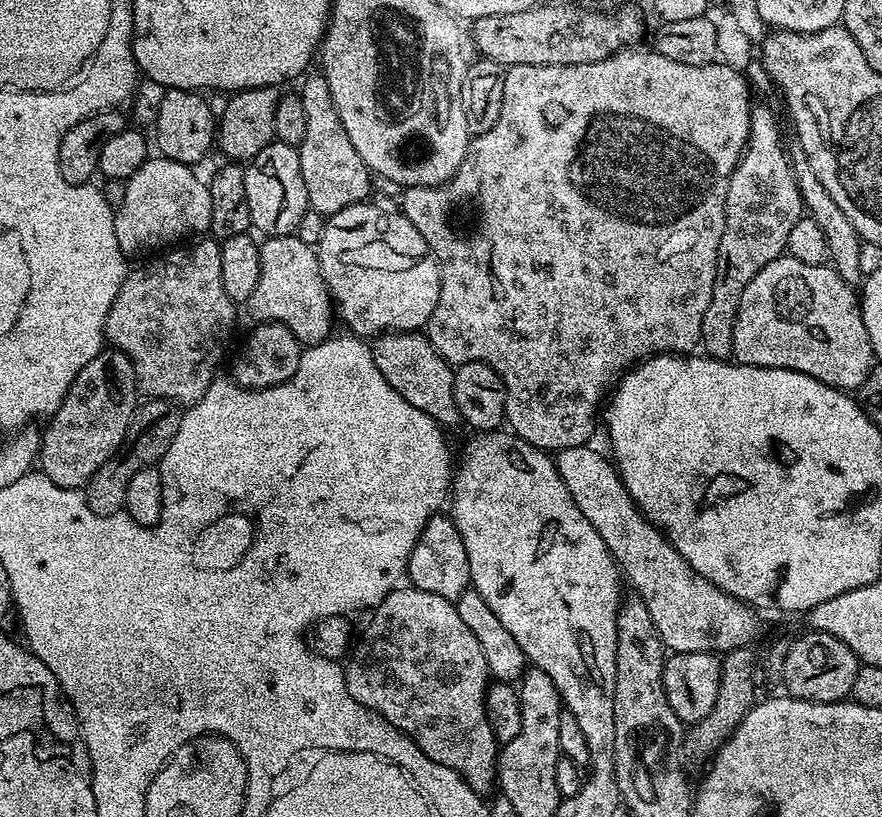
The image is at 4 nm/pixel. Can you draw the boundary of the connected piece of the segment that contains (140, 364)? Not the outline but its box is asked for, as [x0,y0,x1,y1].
[104,238,237,406]

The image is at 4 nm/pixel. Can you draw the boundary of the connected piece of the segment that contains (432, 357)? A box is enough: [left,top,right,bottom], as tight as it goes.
[371,331,461,426]

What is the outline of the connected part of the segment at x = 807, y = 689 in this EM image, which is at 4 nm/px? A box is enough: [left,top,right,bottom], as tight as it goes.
[782,630,860,704]

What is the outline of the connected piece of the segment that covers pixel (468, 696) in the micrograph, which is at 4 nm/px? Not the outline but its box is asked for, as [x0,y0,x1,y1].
[344,586,498,794]

